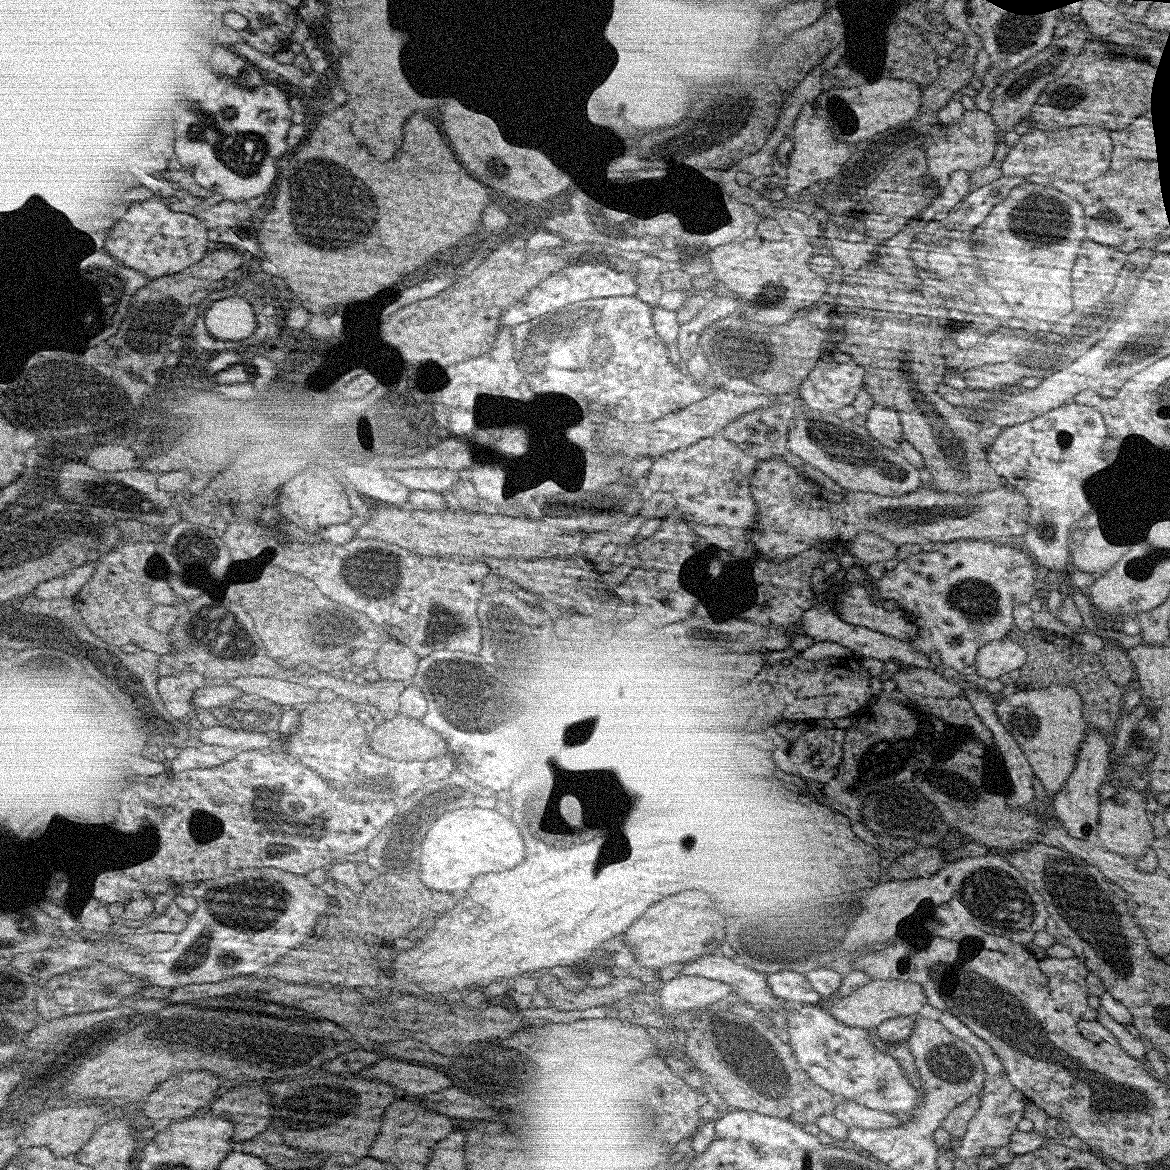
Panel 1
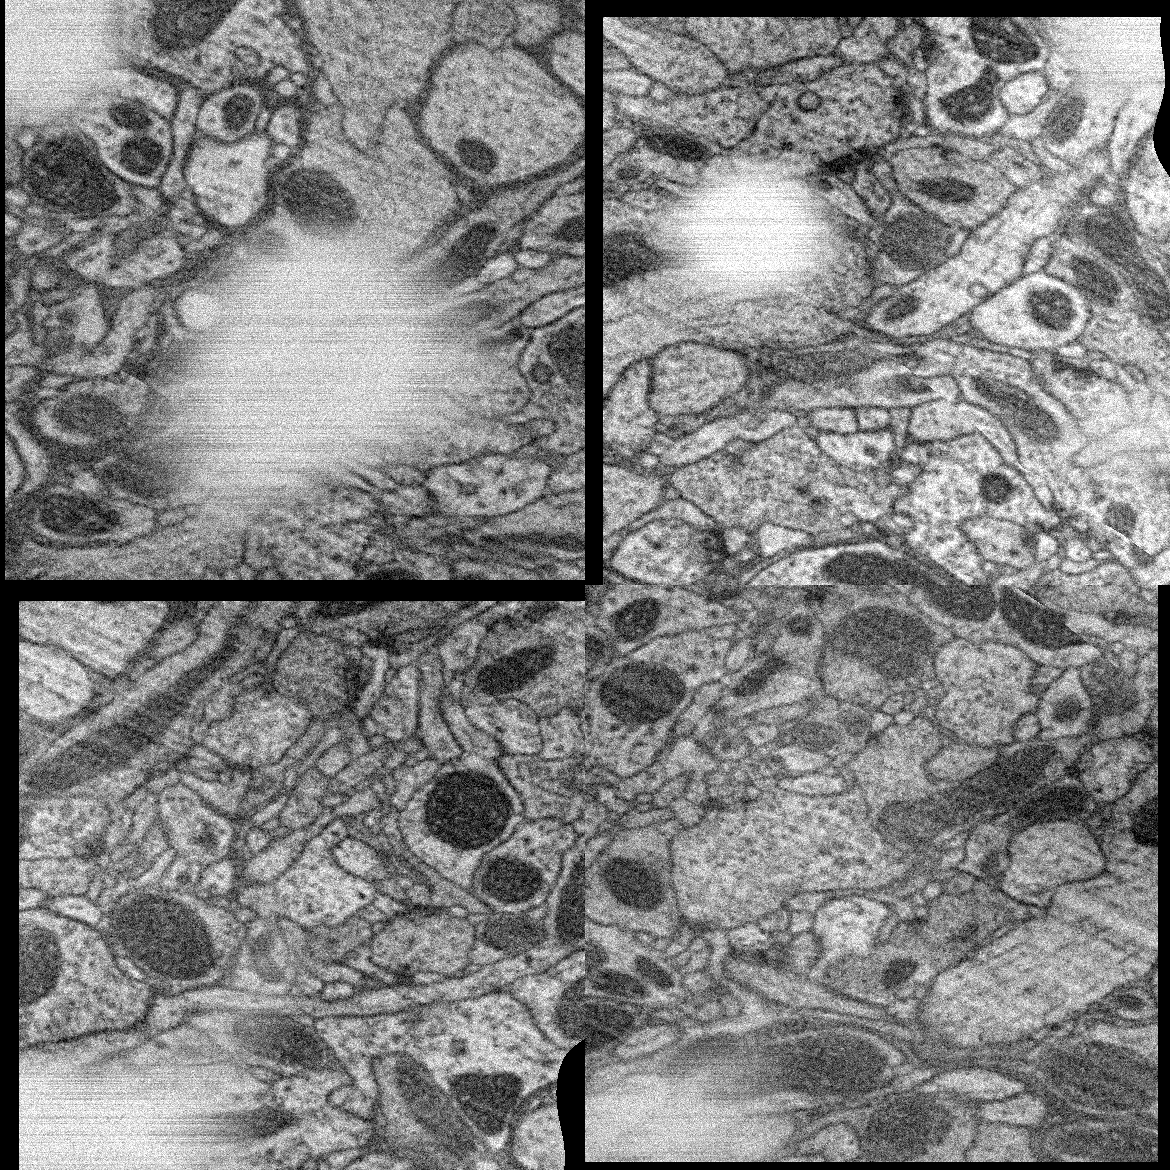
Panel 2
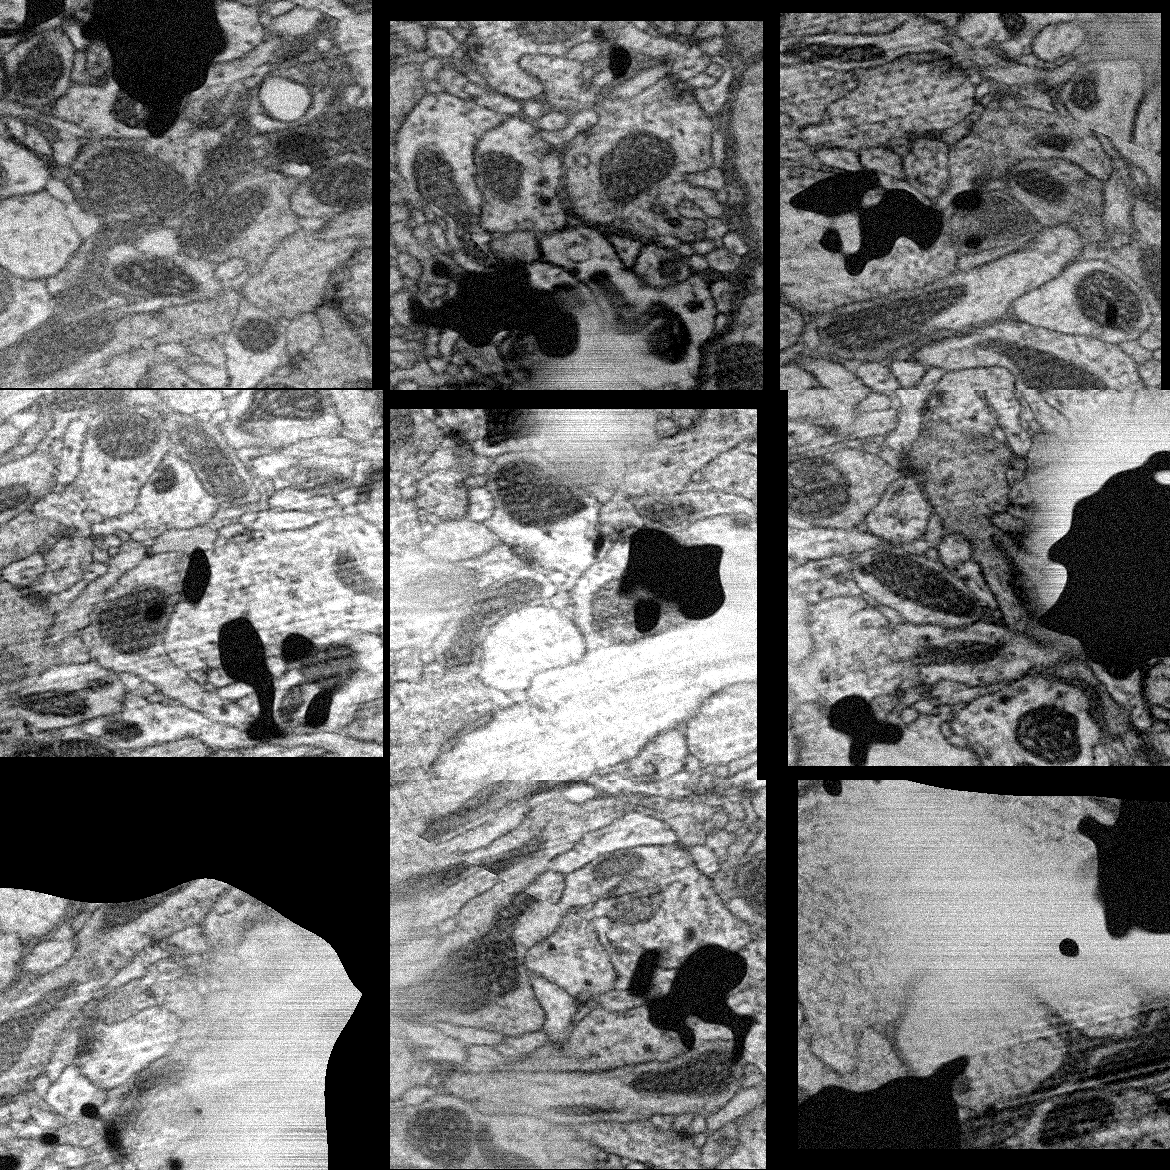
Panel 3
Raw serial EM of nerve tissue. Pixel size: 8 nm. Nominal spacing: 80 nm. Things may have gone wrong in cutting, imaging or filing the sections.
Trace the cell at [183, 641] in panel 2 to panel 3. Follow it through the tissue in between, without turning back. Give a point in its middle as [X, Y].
[46, 956]

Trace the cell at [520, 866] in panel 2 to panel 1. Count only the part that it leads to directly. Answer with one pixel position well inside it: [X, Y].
[1094, 272]

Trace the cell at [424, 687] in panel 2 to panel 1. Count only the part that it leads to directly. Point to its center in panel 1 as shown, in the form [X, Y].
[1125, 209]

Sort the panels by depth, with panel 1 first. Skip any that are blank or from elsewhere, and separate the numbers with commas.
1, 3, 2

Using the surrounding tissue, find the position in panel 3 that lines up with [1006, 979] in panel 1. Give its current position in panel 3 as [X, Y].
[1092, 365]

